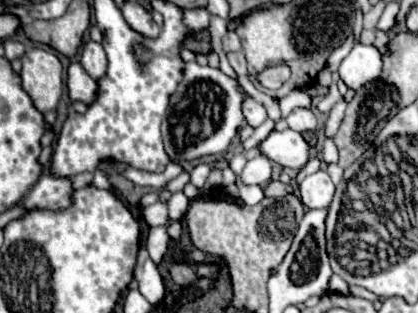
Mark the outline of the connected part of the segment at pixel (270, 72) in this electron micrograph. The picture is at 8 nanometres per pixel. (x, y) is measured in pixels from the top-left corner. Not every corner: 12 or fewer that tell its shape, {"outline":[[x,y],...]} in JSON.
{"outline":[[287,65],[267,67],[257,81],[267,89],[279,89],[289,79]]}

